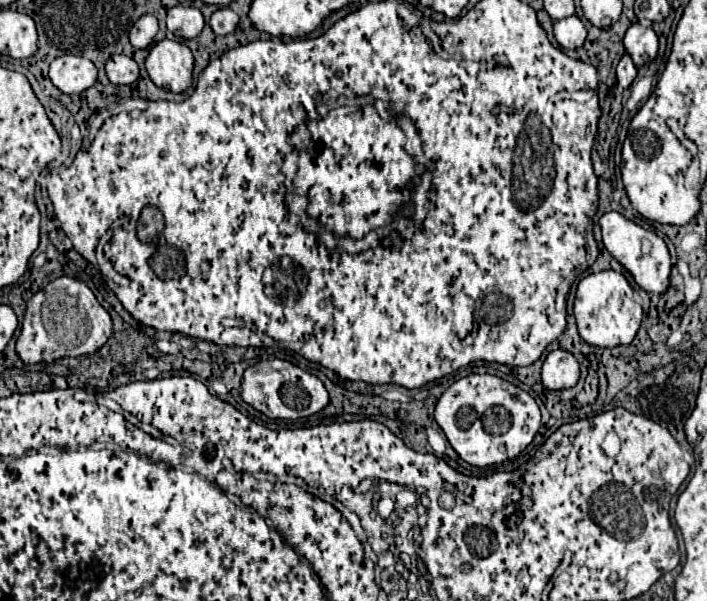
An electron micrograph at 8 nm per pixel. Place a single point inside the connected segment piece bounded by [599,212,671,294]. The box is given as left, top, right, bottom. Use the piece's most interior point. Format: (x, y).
(642, 252)

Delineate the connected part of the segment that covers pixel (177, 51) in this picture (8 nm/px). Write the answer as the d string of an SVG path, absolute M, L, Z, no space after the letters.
M157 42L151 48L145 66L153 84L169 92L185 92L193 82L193 54L183 42Z

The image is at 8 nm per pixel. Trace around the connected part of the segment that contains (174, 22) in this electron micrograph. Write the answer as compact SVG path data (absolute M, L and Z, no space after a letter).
M177 4L167 14L167 30L173 32L177 38L185 38L185 40L195 38L201 34L203 26L205 26L203 14L193 6Z

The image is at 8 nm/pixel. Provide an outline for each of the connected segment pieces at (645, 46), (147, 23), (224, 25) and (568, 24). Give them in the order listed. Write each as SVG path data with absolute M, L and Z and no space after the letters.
M641 24L629 26L629 30L625 32L625 38L623 38L623 46L637 68L651 62L659 50L657 34L649 26L641 26Z
M145 14L131 28L131 34L129 34L131 46L137 48L137 50L139 48L149 48L155 40L155 34L157 34L157 18L151 16L151 14Z
M219 8L217 12L213 12L213 16L209 20L213 32L219 36L233 32L237 28L237 22L239 22L239 16L231 8Z
M569 16L569 18L563 18L563 20L555 22L553 24L553 34L555 34L555 40L559 42L559 46L565 48L565 50L583 46L583 42L587 38L587 30L577 16Z

